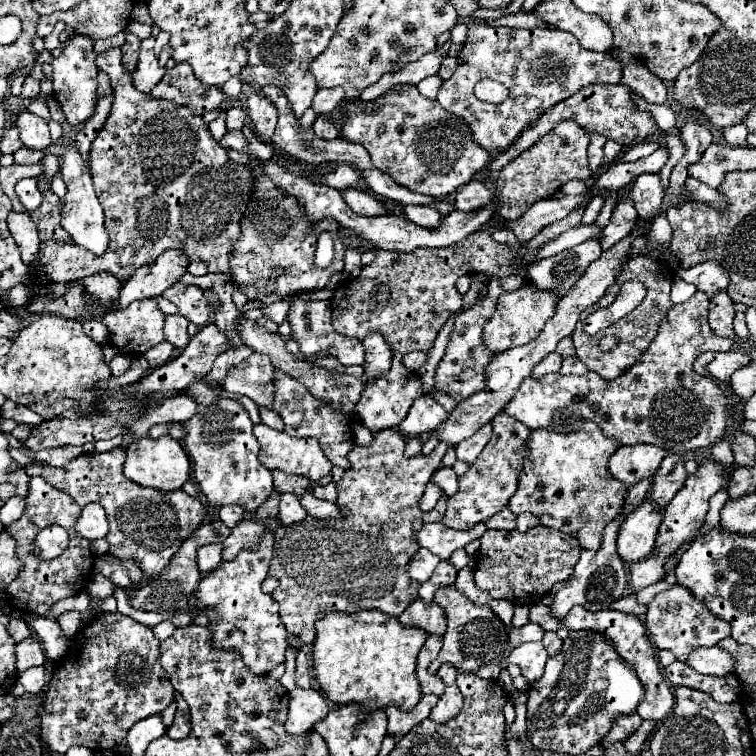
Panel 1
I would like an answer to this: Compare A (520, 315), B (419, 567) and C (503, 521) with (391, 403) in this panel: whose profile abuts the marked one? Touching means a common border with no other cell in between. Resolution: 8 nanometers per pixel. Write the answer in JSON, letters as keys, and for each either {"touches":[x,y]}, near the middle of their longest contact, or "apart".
{"A":"apart","B":"apart","C":"apart"}

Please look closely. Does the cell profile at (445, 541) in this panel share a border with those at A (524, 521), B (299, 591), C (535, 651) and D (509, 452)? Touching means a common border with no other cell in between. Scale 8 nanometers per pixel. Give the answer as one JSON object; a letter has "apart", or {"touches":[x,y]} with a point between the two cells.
{"A":"apart","B":{"touches":[417,535]},"C":"apart","D":{"touches":[459,529]}}

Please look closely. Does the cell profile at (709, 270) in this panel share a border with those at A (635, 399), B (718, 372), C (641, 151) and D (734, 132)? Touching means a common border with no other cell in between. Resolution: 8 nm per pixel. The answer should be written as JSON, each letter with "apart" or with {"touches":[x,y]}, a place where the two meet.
{"A":{"touches":[705,293]},"B":"apart","C":"apart","D":"apart"}

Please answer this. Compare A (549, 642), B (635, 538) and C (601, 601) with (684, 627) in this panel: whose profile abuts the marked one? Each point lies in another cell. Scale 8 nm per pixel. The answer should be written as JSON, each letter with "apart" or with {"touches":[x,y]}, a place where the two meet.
{"A":"apart","B":"apart","C":"apart"}

